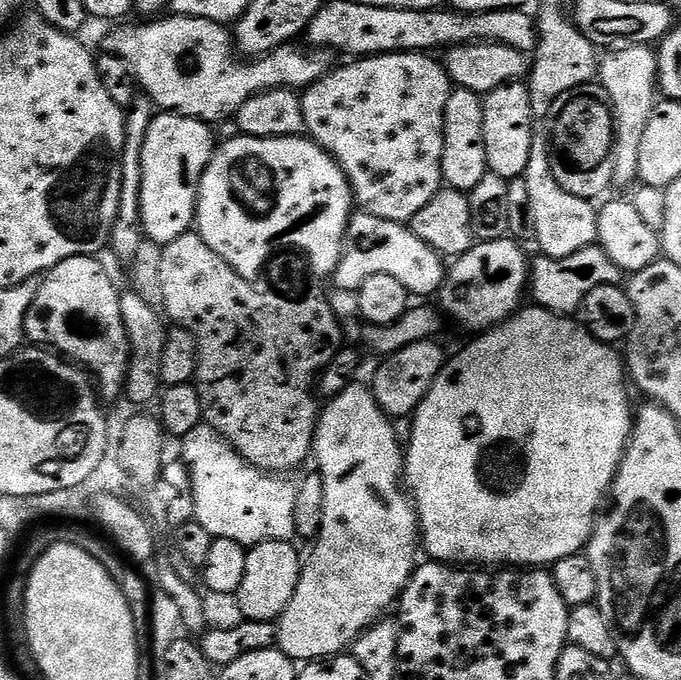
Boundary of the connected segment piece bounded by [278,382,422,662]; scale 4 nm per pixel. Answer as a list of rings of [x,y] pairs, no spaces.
[[[356,382],[349,383],[348,387],[339,392],[337,396],[331,397],[323,405],[316,422],[316,439],[314,441],[314,461],[318,467],[319,475],[324,477],[324,509],[322,510],[322,530],[311,545],[312,553],[303,561],[298,586],[294,590],[294,598],[286,606],[286,610],[278,621],[278,648],[289,660],[293,662],[315,662],[325,658],[341,655],[345,650],[351,649],[352,643],[362,635],[367,628],[372,627],[388,607],[395,605],[407,586],[409,578],[418,567],[416,560],[416,548],[421,547],[422,533],[420,521],[417,517],[413,501],[409,493],[402,487],[404,466],[406,463],[406,452],[399,441],[395,438],[392,429],[392,420],[384,415],[384,411],[378,406],[378,402],[372,397],[371,387],[364,388]]]

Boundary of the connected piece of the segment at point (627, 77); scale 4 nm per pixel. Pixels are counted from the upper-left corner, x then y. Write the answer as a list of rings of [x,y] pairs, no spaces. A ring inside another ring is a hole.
[[[629,44],[609,52],[612,53],[605,60],[603,57],[599,61],[598,83],[606,90],[608,103],[612,105],[612,183],[617,189],[631,189],[638,180],[638,150],[642,147],[642,134],[646,134],[646,126],[650,126],[650,118],[658,103],[657,49],[646,44]]]

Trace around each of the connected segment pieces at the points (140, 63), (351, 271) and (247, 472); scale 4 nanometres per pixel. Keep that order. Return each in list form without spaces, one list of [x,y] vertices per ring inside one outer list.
[[[168,14],[151,22],[140,23],[144,24],[137,28],[128,23],[113,27],[116,29],[105,38],[103,51],[128,63],[128,69],[143,95],[157,109],[176,112],[179,116],[189,116],[195,120],[213,122],[223,116],[235,117],[246,98],[268,88],[306,89],[334,67],[331,51],[303,52],[296,48],[295,43],[284,44],[263,58],[245,62],[238,58],[229,29],[206,18]]]
[[[357,211],[348,221],[344,249],[334,273],[334,281],[342,291],[355,294],[360,291],[362,282],[366,282],[366,278],[374,278],[374,274],[390,274],[390,278],[402,282],[413,297],[435,297],[444,284],[446,260],[439,252],[426,246],[422,238],[413,234],[411,227],[374,218],[374,214],[369,212]]]
[[[201,422],[182,438],[182,461],[191,476],[195,520],[217,540],[230,538],[250,549],[262,542],[291,541],[296,536],[294,506],[297,481],[262,472],[244,460],[218,430]]]

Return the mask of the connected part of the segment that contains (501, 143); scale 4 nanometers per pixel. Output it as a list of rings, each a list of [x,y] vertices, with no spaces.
[[[527,83],[504,84],[483,97],[484,102],[484,145],[488,159],[488,171],[493,176],[501,176],[503,180],[513,180],[516,176],[523,176],[526,162],[530,162],[530,146],[532,145],[532,107]]]

